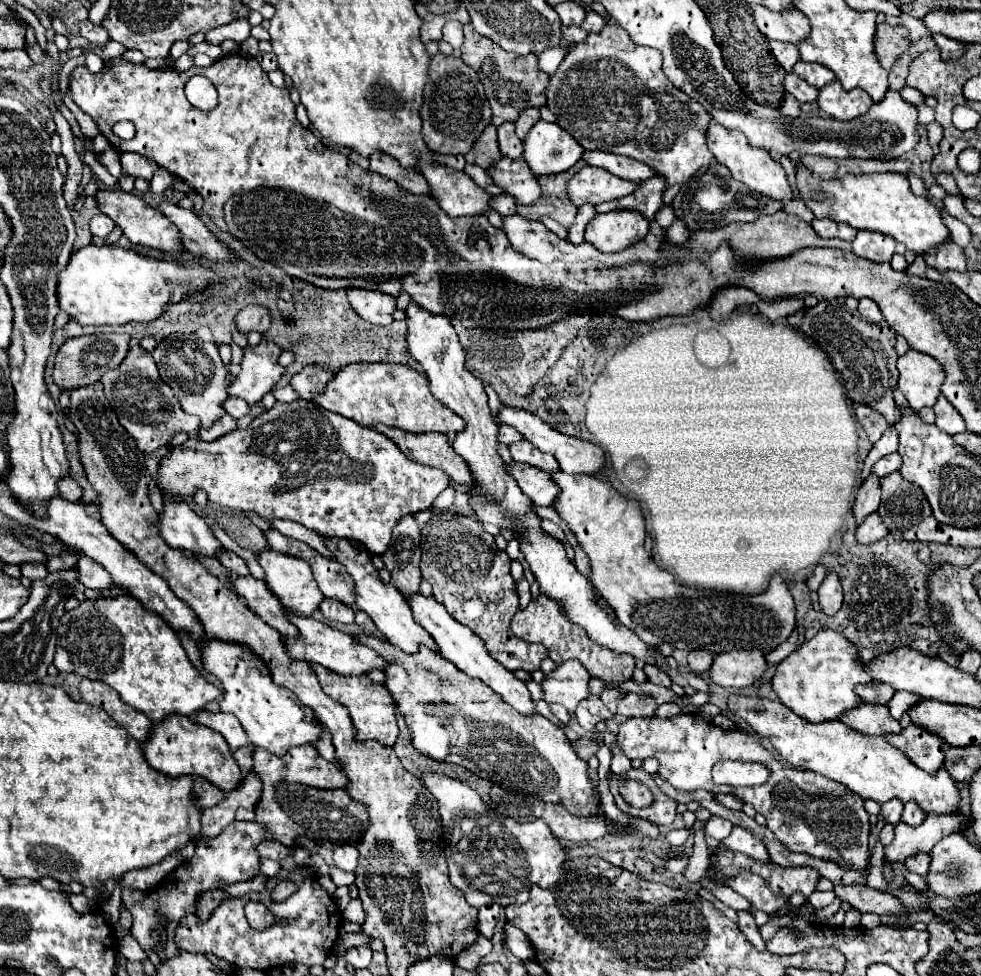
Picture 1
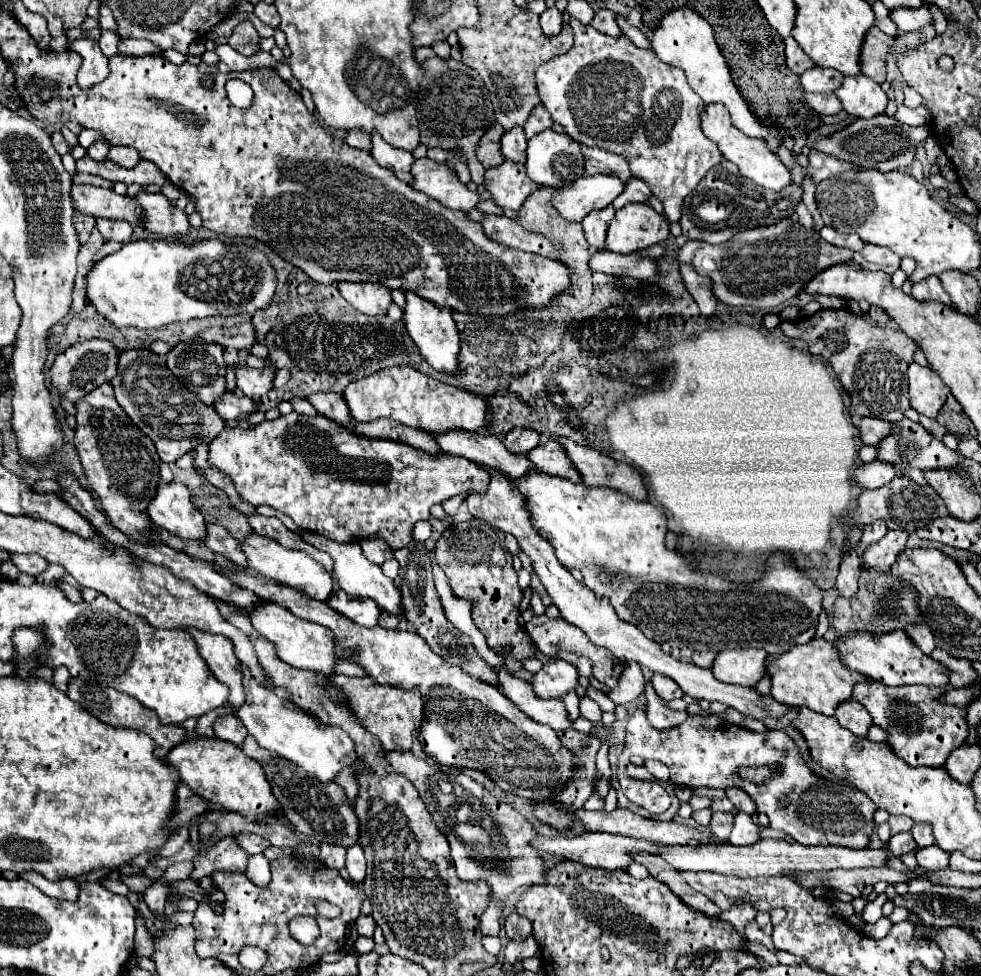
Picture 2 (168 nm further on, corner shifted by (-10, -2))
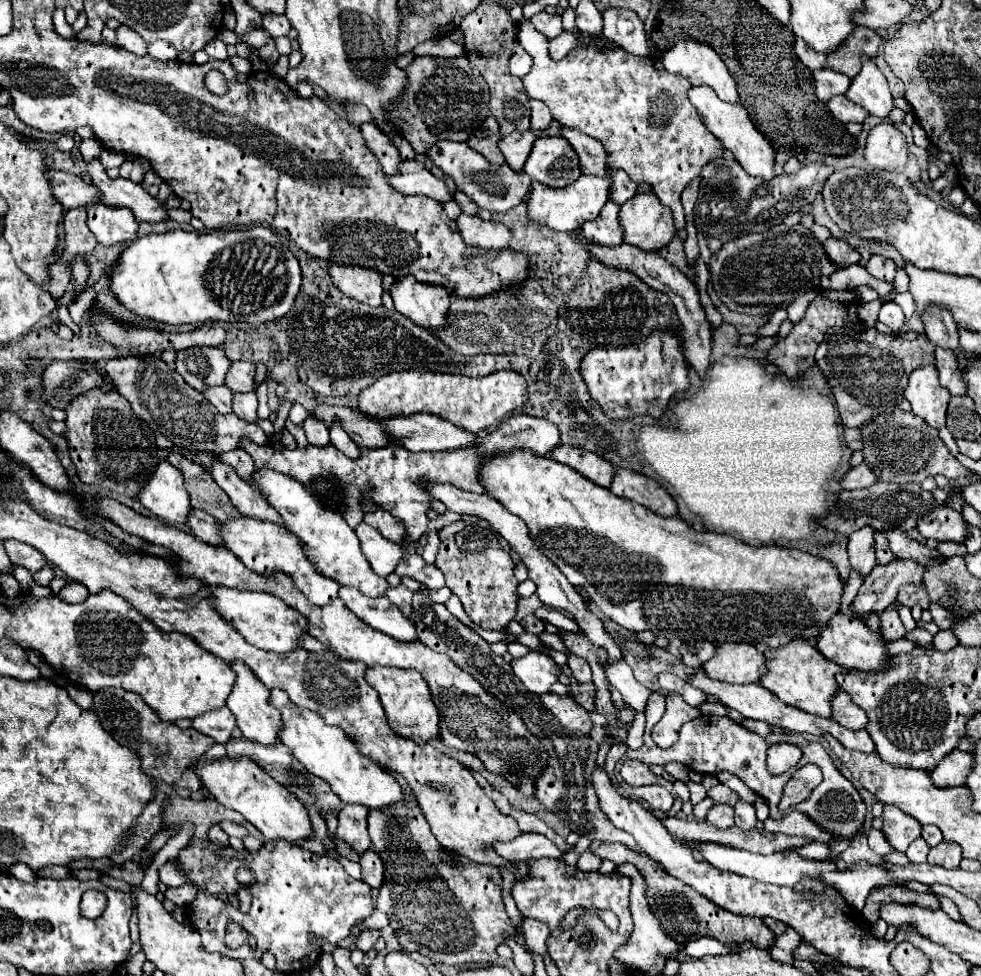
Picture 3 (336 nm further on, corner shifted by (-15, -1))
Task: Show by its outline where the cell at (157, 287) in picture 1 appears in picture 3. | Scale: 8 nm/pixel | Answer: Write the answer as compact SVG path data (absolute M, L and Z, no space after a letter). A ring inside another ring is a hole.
M171 230L165 234L143 236L123 250L123 256L111 272L111 290L127 310L165 324L203 324L207 320L263 324L285 316L293 308L301 290L301 266L299 258L291 250L287 252L291 288L287 288L287 296L283 296L275 308L255 312L255 316L235 316L235 312L219 308L219 300L207 292L207 268L211 268L211 260L215 260L227 244L235 244L235 240L243 240L243 230L213 230L211 234Z

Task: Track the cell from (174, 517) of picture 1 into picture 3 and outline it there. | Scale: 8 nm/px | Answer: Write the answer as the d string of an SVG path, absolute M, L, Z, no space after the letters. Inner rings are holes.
M167 460L159 462L151 478L143 484L139 502L167 524L183 524L191 510L183 474Z

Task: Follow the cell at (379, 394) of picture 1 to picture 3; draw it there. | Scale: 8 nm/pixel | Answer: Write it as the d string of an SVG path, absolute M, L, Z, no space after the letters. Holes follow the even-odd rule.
M401 370L379 378L359 396L359 408L367 416L409 416L411 412L427 412L473 434L501 422L525 402L525 378L513 370L499 370L485 378L437 374L431 370Z

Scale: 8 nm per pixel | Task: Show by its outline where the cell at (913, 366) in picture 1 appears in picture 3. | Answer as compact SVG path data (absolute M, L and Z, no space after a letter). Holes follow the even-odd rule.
M921 366L909 376L905 400L911 404L911 412L923 418L933 428L945 426L945 412L951 394L939 384L935 366Z

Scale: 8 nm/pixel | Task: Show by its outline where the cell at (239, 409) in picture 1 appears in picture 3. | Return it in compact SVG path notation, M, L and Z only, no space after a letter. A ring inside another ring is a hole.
M227 386L207 388L207 390L203 392L203 396L205 396L207 402L213 404L221 414L229 414L229 412L231 412L231 398L233 398L233 394L229 392Z

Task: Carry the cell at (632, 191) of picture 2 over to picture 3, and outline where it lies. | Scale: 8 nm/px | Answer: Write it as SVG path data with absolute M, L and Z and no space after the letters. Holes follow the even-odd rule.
M611 170L611 190L609 190L609 200L617 204L625 204L629 198L637 194L637 186L629 180L629 176L623 170Z

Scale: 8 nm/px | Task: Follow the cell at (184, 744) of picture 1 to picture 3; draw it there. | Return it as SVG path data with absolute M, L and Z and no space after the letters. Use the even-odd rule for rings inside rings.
M215 760L215 762L199 762L195 774L207 786L209 794L223 804L225 808L237 810L245 820L249 820L267 840L287 840L291 844L313 838L313 826L307 814L307 808L287 792L279 782L271 780L257 764L249 760Z

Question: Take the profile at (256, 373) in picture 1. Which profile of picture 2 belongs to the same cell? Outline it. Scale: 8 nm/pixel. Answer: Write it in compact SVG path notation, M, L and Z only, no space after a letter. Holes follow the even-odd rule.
M266 359L264 369L250 369L250 367L236 369L236 385L250 399L264 397L270 389L274 389L274 377L276 377L276 367L272 365L270 359Z

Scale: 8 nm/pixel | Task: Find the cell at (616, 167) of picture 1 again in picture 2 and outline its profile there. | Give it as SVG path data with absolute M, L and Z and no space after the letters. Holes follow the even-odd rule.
M582 147L582 153L586 157L586 173L588 175L608 173L608 175L620 177L626 183L632 179L632 171L624 157L620 157L616 153L608 153L598 147Z

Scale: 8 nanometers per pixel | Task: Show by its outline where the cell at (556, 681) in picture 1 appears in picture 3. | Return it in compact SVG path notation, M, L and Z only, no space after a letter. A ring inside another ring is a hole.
M529 652L521 658L511 660L511 668L513 674L533 694L545 694L561 674L561 668L547 654L541 652Z

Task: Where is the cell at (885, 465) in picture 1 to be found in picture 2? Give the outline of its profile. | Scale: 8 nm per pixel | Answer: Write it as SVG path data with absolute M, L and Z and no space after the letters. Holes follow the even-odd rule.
M886 461L864 463L854 473L854 481L862 489L878 489L878 487L890 483L894 477L896 477L896 469L894 469L894 465L890 465Z

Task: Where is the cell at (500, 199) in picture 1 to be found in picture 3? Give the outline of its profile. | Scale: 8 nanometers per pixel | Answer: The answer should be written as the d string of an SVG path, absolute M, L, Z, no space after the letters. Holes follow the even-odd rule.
M455 192L455 202L459 204L459 208L461 208L461 212L465 212L465 214L475 214L479 208L477 208L477 204L471 200L471 198L467 198L463 192Z

